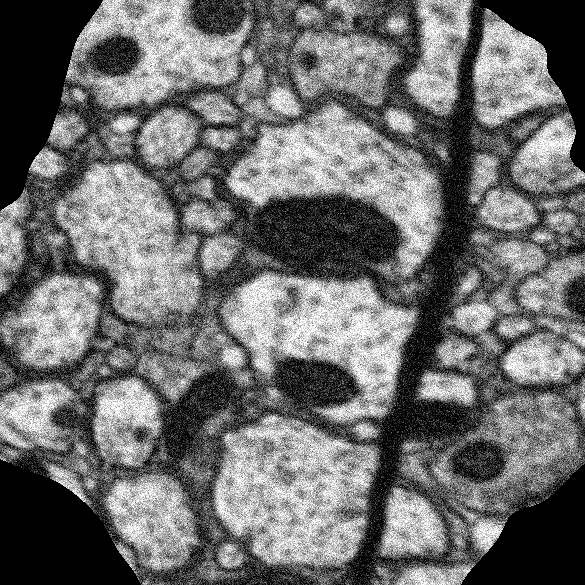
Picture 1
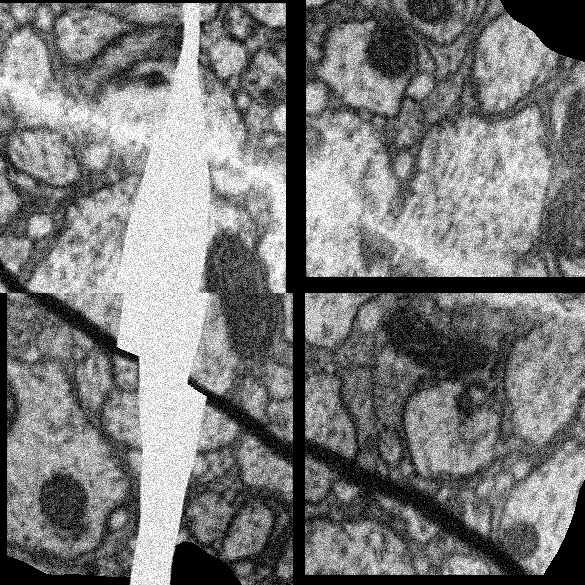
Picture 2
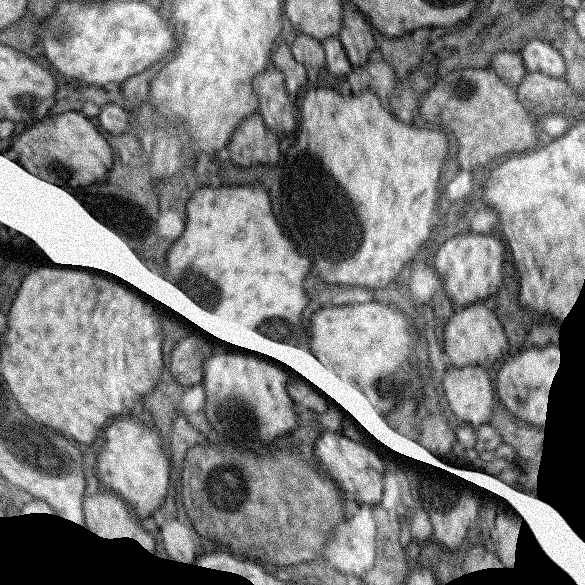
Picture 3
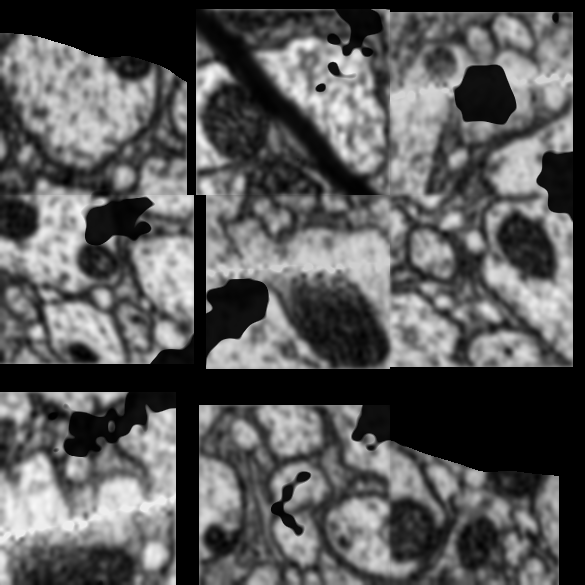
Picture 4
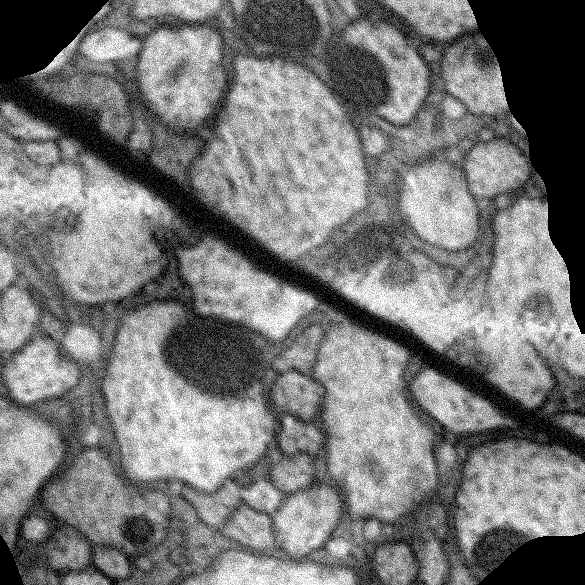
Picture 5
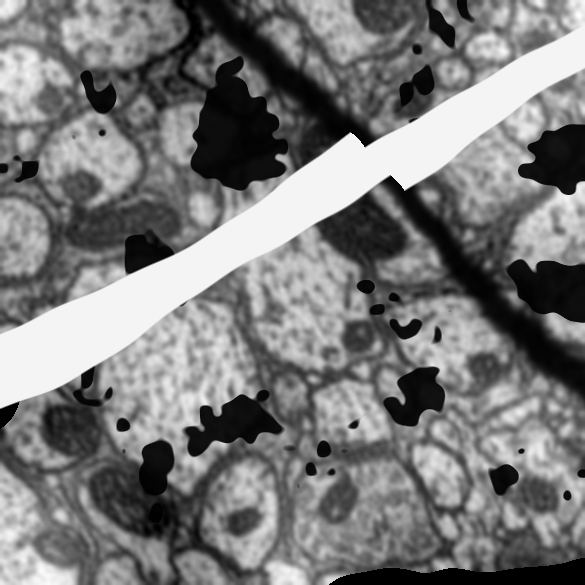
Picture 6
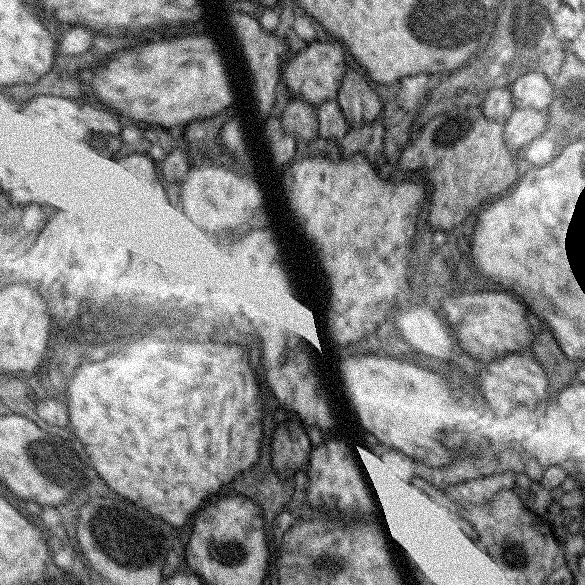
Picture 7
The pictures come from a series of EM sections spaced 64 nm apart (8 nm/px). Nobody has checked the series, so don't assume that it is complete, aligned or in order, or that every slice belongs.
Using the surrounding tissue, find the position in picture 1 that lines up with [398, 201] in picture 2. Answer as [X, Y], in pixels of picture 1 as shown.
[325, 423]

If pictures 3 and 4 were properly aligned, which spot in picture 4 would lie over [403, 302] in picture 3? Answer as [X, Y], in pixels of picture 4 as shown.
[227, 454]

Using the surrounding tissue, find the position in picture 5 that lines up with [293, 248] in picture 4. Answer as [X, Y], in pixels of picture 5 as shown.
[265, 420]

